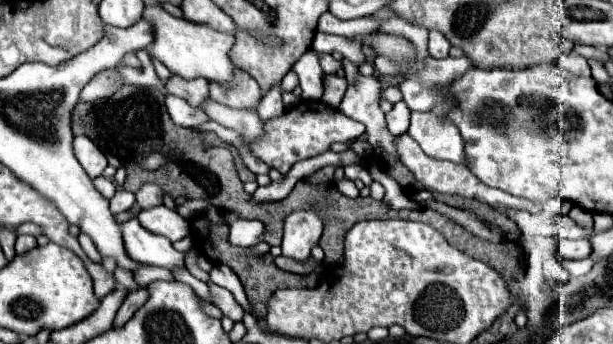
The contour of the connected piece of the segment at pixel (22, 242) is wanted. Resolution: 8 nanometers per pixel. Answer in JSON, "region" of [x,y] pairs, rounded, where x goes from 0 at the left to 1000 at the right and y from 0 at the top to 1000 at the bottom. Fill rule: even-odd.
{"region":[[[33,683],[26,695],[26,741],[36,741],[55,718],[59,718],[59,689],[52,689],[52,683]]]}

